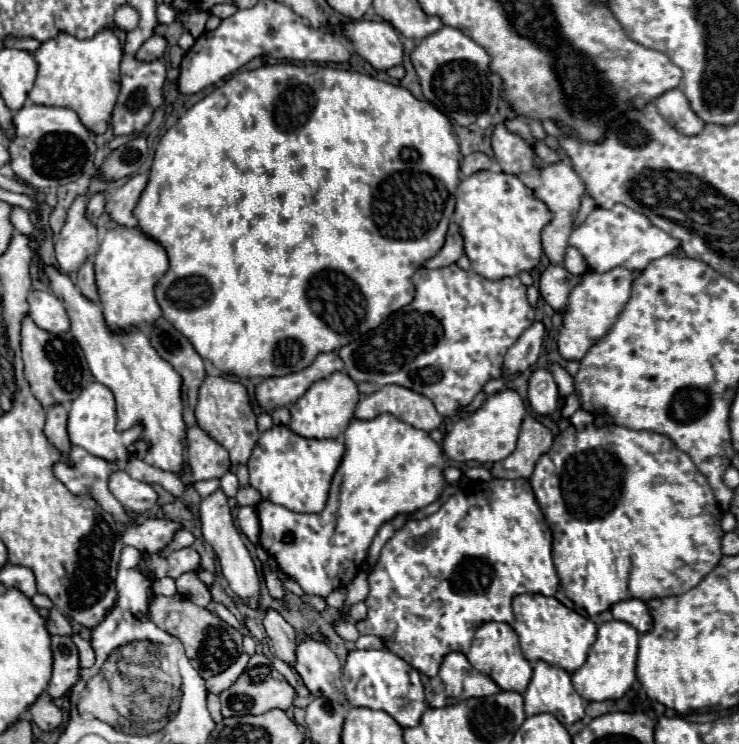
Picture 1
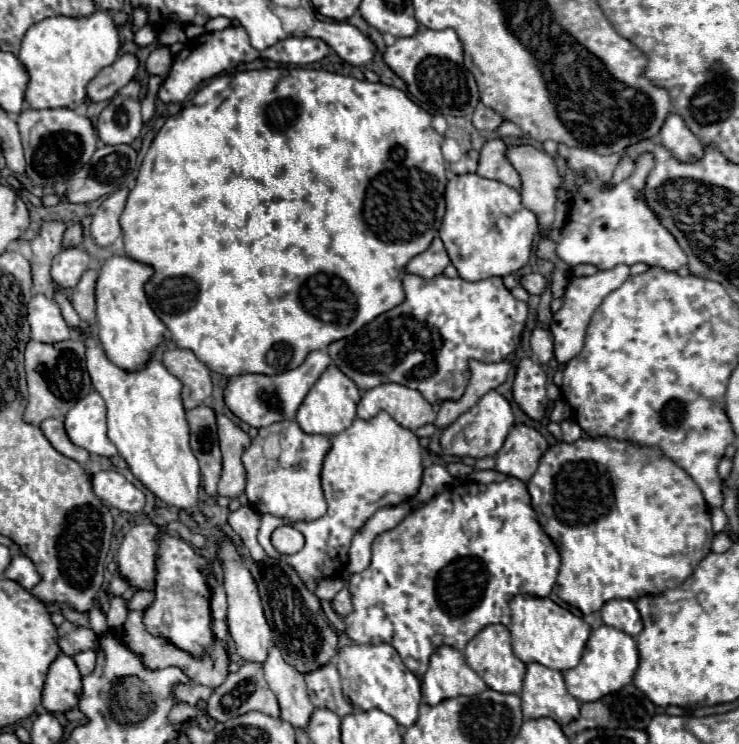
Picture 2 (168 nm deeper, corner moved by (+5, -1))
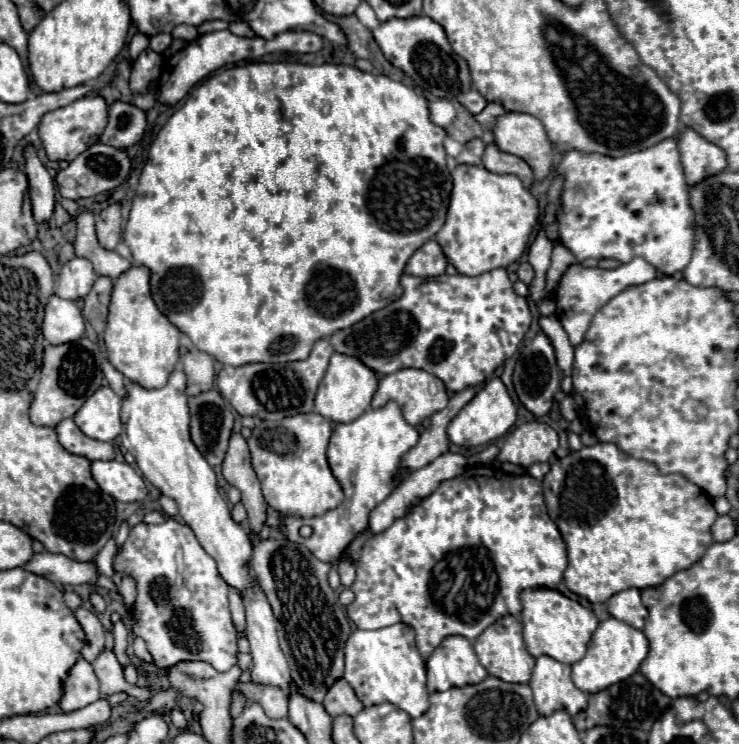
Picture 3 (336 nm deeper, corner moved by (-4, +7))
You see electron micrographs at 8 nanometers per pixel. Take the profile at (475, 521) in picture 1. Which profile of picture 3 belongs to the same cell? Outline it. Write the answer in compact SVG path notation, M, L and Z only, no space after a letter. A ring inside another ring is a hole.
M478 466L458 478L442 482L440 488L414 506L408 516L366 540L362 548L362 564L358 558L356 580L352 584L356 600L346 608L346 612L360 630L376 630L394 622L412 626L416 632L418 652L428 660L446 636L460 634L474 640L496 618L518 614L522 610L522 590L538 586L556 588L566 564L566 544L558 526L546 512L542 484L528 474L516 476L504 474L500 468Z

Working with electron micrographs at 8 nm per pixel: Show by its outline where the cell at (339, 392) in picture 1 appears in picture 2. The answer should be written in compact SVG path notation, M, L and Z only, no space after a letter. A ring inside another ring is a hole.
M331 364L321 374L317 384L313 384L313 388L305 396L303 404L299 406L297 422L303 428L303 432L307 432L307 434L325 434L325 436L339 434L339 432L347 430L351 426L351 422L355 420L355 410L357 410L359 400L361 400L361 390L357 388L357 384L349 376L345 376L339 368L335 368L335 364Z

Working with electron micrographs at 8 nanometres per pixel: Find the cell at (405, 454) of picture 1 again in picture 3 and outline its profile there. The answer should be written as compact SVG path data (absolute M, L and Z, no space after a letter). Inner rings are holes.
M386 404L378 410L366 410L360 418L348 424L336 424L330 444L328 444L328 464L334 478L340 482L344 490L344 502L334 510L328 510L316 518L296 518L282 516L278 530L286 540L296 544L304 544L318 560L322 562L338 562L340 554L348 548L348 544L368 526L368 514L384 502L394 488L404 480L404 472L400 468L400 460L404 454L416 446L420 434L414 426L410 426L398 404ZM300 526L312 526L314 534L310 538L298 536Z

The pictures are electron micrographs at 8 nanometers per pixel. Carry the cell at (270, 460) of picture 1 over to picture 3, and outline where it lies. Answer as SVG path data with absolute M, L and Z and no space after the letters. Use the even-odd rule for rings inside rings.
M314 412L296 414L278 422L262 420L256 424L252 436L248 438L248 444L254 472L262 484L262 494L270 508L280 514L310 518L322 516L344 500L342 488L332 476L326 460L330 436L332 424Z

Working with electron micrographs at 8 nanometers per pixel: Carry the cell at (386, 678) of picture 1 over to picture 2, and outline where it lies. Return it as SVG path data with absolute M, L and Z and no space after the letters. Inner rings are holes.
M349 644L337 652L337 670L345 686L345 694L357 710L379 708L393 716L401 726L411 726L417 720L421 686L413 672L407 670L397 650L391 644Z

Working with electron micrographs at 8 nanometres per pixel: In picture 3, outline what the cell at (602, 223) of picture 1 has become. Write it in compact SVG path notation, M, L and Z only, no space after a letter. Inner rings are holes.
M666 138L652 148L630 152L620 158L570 150L560 160L558 172L564 178L562 214L558 216L560 242L576 256L578 262L586 258L614 258L618 262L630 262L640 256L658 272L668 276L682 272L688 266L692 258L694 214L688 204L688 184L684 180L676 138Z

